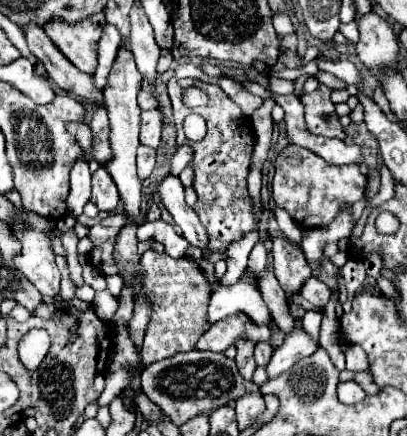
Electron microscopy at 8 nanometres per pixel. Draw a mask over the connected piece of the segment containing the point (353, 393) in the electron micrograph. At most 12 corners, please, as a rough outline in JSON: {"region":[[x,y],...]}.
{"region":[[339,381],[337,397],[355,405],[367,395],[355,381]]}

